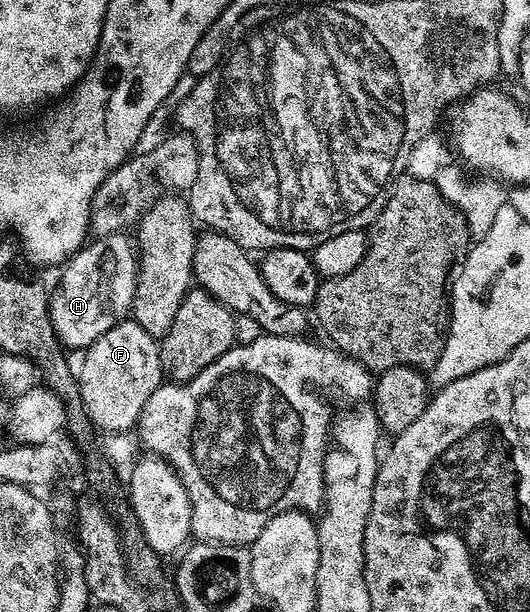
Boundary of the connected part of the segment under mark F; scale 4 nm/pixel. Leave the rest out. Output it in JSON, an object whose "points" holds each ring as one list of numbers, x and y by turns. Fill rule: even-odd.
{"points":[[125,318,103,336,96,338,93,344,85,349,84,355,86,357,83,358,82,365,77,365,76,375,86,417,95,429,103,428,103,433,129,433,137,425,144,402,152,398,152,394,164,380,159,341,150,336,148,330,144,330,144,326,140,326,134,319]]}

